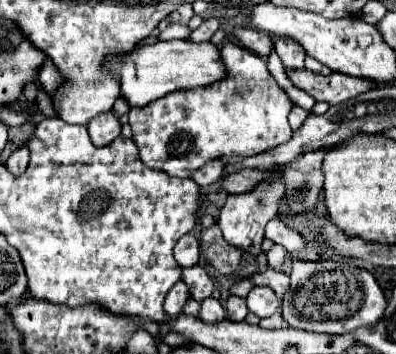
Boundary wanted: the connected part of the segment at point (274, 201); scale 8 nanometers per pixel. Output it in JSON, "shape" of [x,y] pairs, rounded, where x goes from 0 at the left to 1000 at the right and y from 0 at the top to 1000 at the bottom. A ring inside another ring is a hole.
{"shape":[[[712,472],[667,477],[662,489],[667,489],[662,511],[636,540],[621,540],[606,551],[581,545],[566,585],[556,590],[556,613],[551,613],[551,636],[561,647],[566,675],[581,692],[611,698],[616,709],[626,709],[636,720],[657,715],[657,686],[667,675],[667,641],[682,619],[692,619],[702,607],[702,590],[722,556],[722,506],[712,489]]]}

